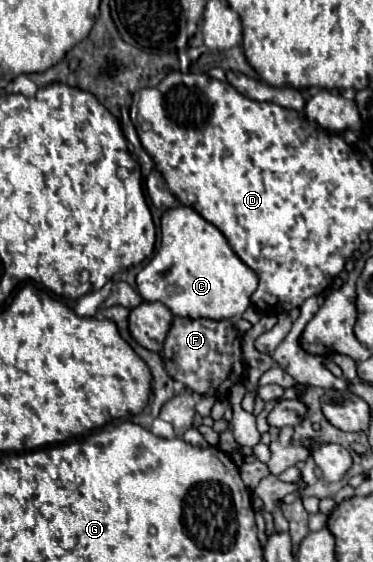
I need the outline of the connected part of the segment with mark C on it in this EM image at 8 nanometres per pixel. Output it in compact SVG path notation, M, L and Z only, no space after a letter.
M178 205L162 215L160 233L160 249L136 275L142 299L160 301L172 311L172 315L192 319L232 319L248 309L250 295L254 293L254 287L258 287L258 275L234 255L226 237L212 223L192 207Z

